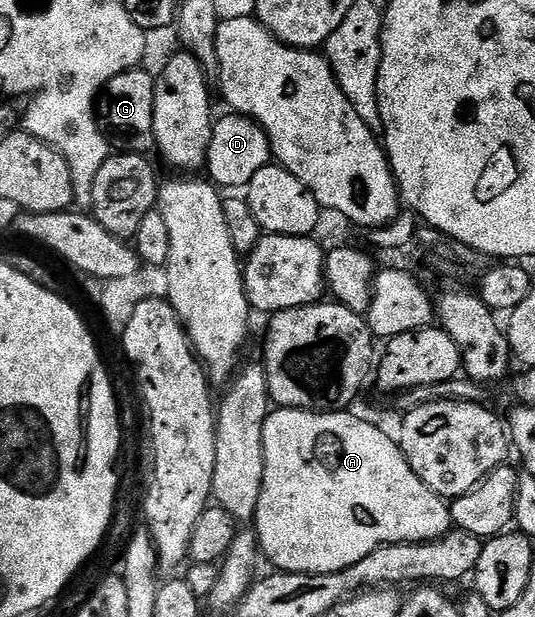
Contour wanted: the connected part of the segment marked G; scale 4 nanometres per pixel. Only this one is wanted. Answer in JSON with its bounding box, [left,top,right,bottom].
[96,67,156,155]

